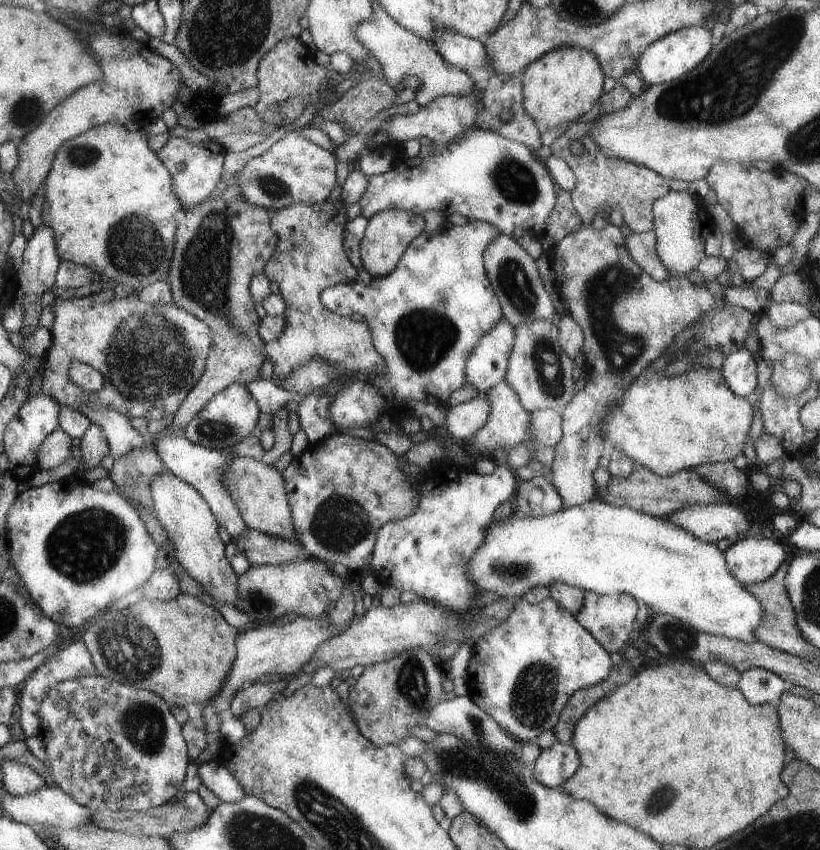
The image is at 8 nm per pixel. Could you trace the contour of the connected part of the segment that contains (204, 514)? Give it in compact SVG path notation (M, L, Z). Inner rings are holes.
M169 471L151 478L150 494L153 512L174 548L175 560L184 571L211 597L212 604L235 606L237 575L224 555L224 544L217 534L217 521L199 493Z

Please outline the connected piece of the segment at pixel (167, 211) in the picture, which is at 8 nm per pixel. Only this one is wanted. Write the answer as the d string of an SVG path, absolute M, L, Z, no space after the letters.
M107 122L105 124L99 124L97 126L91 127L89 130L78 134L77 136L73 136L68 138L66 141L61 142L59 146L57 146L57 150L55 150L55 154L52 157L52 162L47 174L43 180L42 188L44 190L43 194L43 202L40 212L40 219L42 223L45 224L47 228L51 228L51 234L53 234L53 240L55 240L53 246L55 246L55 254L60 258L61 261L69 261L73 262L73 264L85 266L85 268L89 268L91 272L93 272L93 276L95 276L96 281L105 282L106 280L113 280L113 282L118 282L119 284L127 284L127 286L131 286L133 288L133 292L138 293L140 289L144 286L151 284L151 282L155 282L155 280L159 280L161 276L165 276L167 274L167 270L169 270L169 260L171 257L171 252L173 252L173 238L175 238L175 224L173 223L173 216L175 216L175 212L179 212L181 210L181 202L175 198L175 194L171 192L171 177L169 176L169 172L165 170L165 166L159 162L157 156L155 156L154 152L151 152L149 148L147 148L147 142L145 142L145 133L140 128L134 128L129 130L128 126L118 125L113 122Z

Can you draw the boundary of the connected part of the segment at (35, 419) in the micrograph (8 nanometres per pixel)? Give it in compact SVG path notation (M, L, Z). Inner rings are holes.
M39 393L30 399L28 398L17 414L9 420L5 427L2 438L3 456L7 458L7 471L16 480L28 480L38 470L36 461L37 447L53 432L59 428L57 416L60 412L59 404L47 394Z

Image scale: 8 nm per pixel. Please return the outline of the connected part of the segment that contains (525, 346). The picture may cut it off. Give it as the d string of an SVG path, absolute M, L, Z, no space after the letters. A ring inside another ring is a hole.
M535 320L514 328L504 379L515 392L519 406L528 413L543 409L558 413L575 393L571 378L572 360L563 354L557 342L557 329L550 320Z

